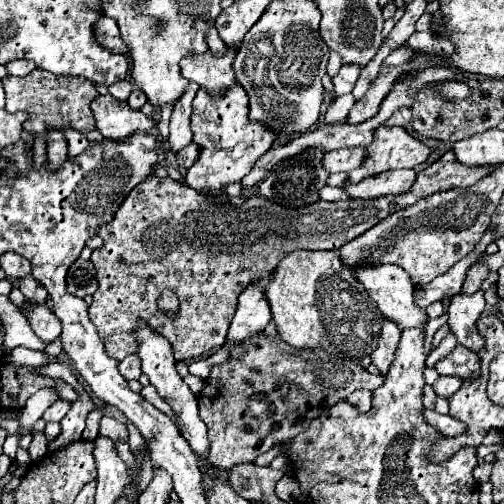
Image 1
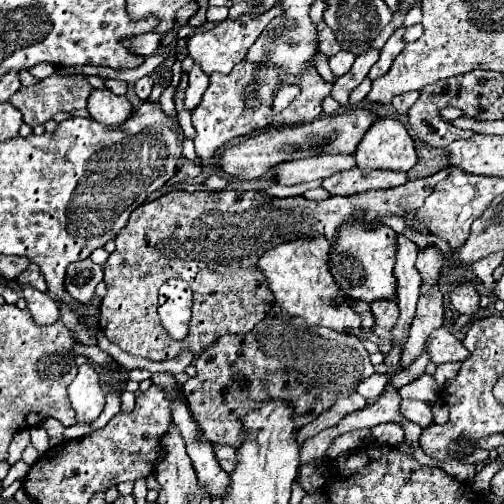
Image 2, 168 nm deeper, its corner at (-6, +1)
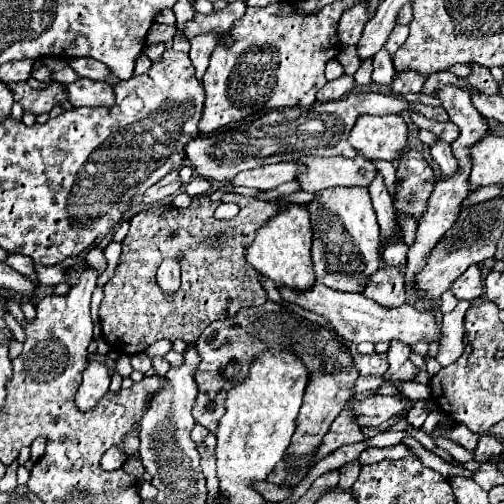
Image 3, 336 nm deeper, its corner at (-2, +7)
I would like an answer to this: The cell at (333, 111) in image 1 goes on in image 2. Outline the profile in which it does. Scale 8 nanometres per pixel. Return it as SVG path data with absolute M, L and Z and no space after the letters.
M364 79L364 81L350 93L350 99L348 99L348 105L346 105L346 107L356 107L356 105L368 95L370 85L372 85L372 81L370 81L370 79Z

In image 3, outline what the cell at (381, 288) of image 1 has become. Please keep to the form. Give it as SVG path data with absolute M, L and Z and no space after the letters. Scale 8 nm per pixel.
M332 187L316 193L312 201L306 203L312 221L312 263L316 271L316 281L330 289L362 293L368 277L380 267L380 227L376 225L376 213L372 209L370 193L366 187Z

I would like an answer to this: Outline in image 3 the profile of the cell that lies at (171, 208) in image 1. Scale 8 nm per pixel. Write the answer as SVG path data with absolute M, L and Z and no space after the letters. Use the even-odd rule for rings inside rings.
M226 193L220 201L208 201L206 195L194 197L192 205L184 211L178 211L176 207L160 205L150 211L142 211L132 217L130 231L126 239L122 241L122 257L118 263L118 269L114 277L104 285L104 299L100 303L100 323L102 323L102 339L114 349L116 353L124 355L136 355L144 353L152 343L160 339L182 339L186 343L196 343L200 333L220 317L232 317L244 307L254 307L266 303L268 295L260 285L260 273L250 269L248 261L244 259L244 249L252 245L256 229L268 221L274 213L278 213L276 203L264 203L254 197L242 197L234 193ZM220 203L236 203L240 207L240 213L232 219L218 221L214 219L214 211ZM172 257L180 261L182 265L182 283L176 293L166 295L158 287L154 275L158 269L158 261Z

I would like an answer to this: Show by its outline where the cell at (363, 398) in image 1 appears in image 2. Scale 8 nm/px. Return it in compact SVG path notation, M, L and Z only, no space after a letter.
M374 373L374 375L368 377L364 383L358 385L358 393L360 393L364 399L376 399L376 397L384 391L386 381L388 381L386 375L378 375L378 373Z

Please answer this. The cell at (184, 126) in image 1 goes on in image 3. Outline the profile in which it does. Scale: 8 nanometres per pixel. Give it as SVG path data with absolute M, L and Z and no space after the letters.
M202 33L190 41L190 45L192 45L190 47L190 59L192 59L192 65L196 67L198 79L202 79L202 75L208 67L210 55L212 55L214 47L218 45L218 37L220 37L220 33Z

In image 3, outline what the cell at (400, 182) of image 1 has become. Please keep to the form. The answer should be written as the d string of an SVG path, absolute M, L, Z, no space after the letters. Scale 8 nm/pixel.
M362 155L354 157L354 159L344 159L344 157L300 157L298 163L306 165L306 171L298 173L296 181L300 185L302 191L308 193L316 193L328 187L366 187L368 181L372 181L372 177L376 175L376 167L364 159Z

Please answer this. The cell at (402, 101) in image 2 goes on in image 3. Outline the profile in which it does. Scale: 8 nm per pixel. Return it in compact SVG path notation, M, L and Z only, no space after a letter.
M404 69L402 73L398 73L392 81L392 93L396 97L402 97L402 95L408 95L408 93L420 93L422 91L422 85L426 83L428 75L422 75L422 73L416 73L412 69Z

